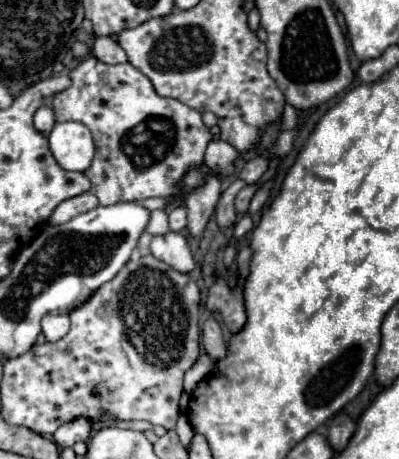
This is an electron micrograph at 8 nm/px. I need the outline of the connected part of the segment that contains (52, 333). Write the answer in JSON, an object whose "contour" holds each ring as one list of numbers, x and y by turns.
{"contour":[[66,314,60,316,44,316,42,320,42,332,48,342,56,342,64,338,70,330,70,318]]}

